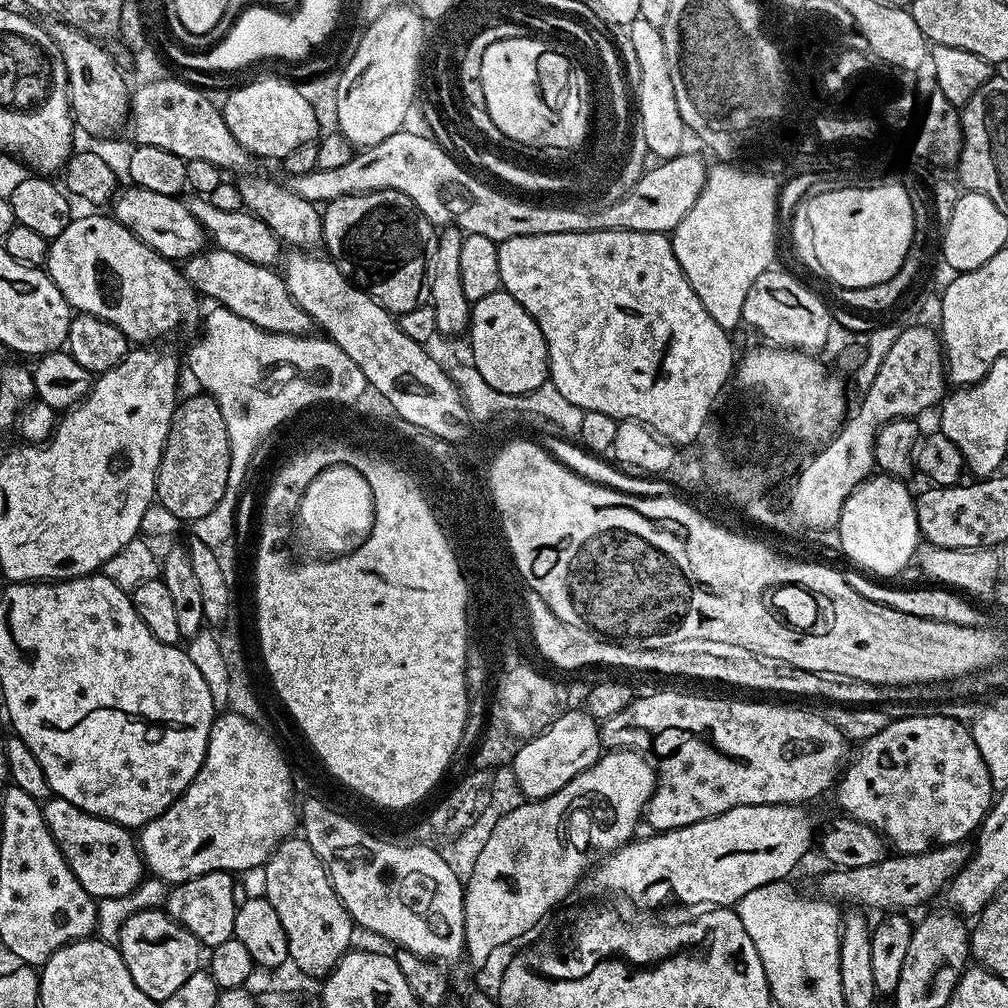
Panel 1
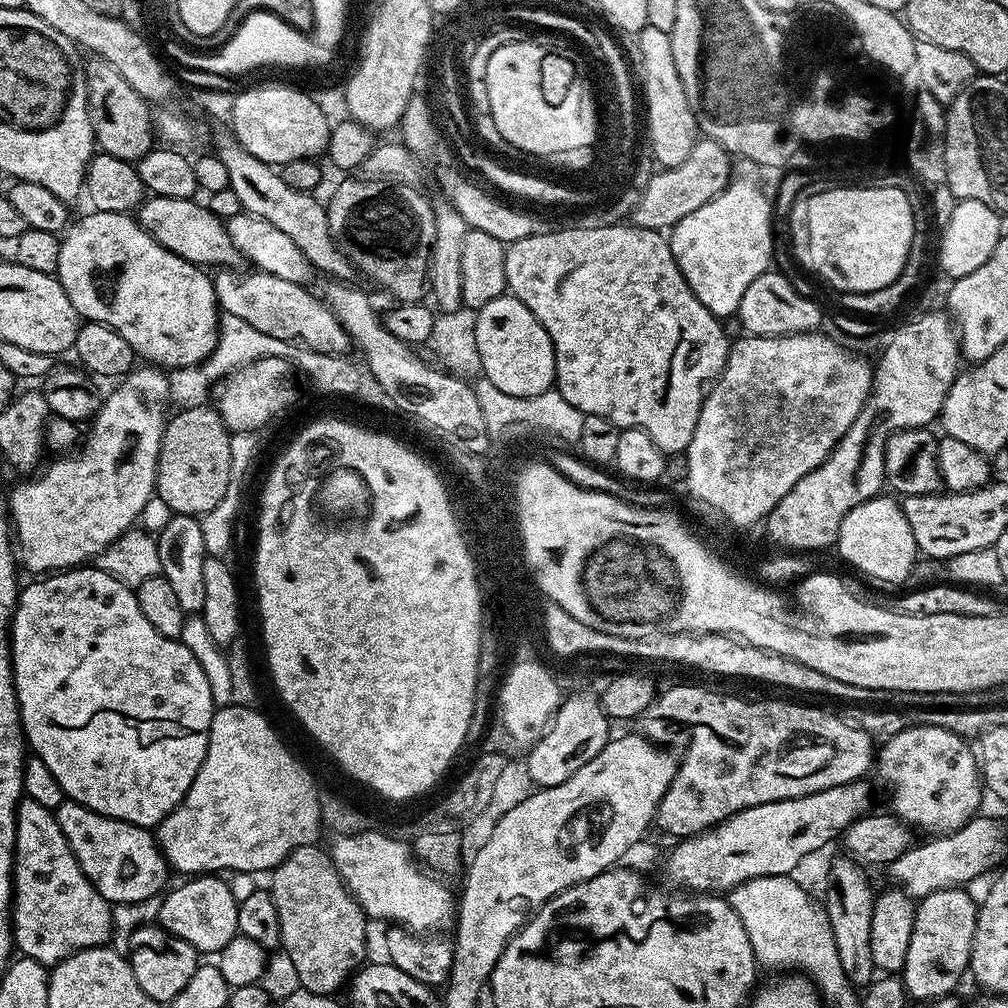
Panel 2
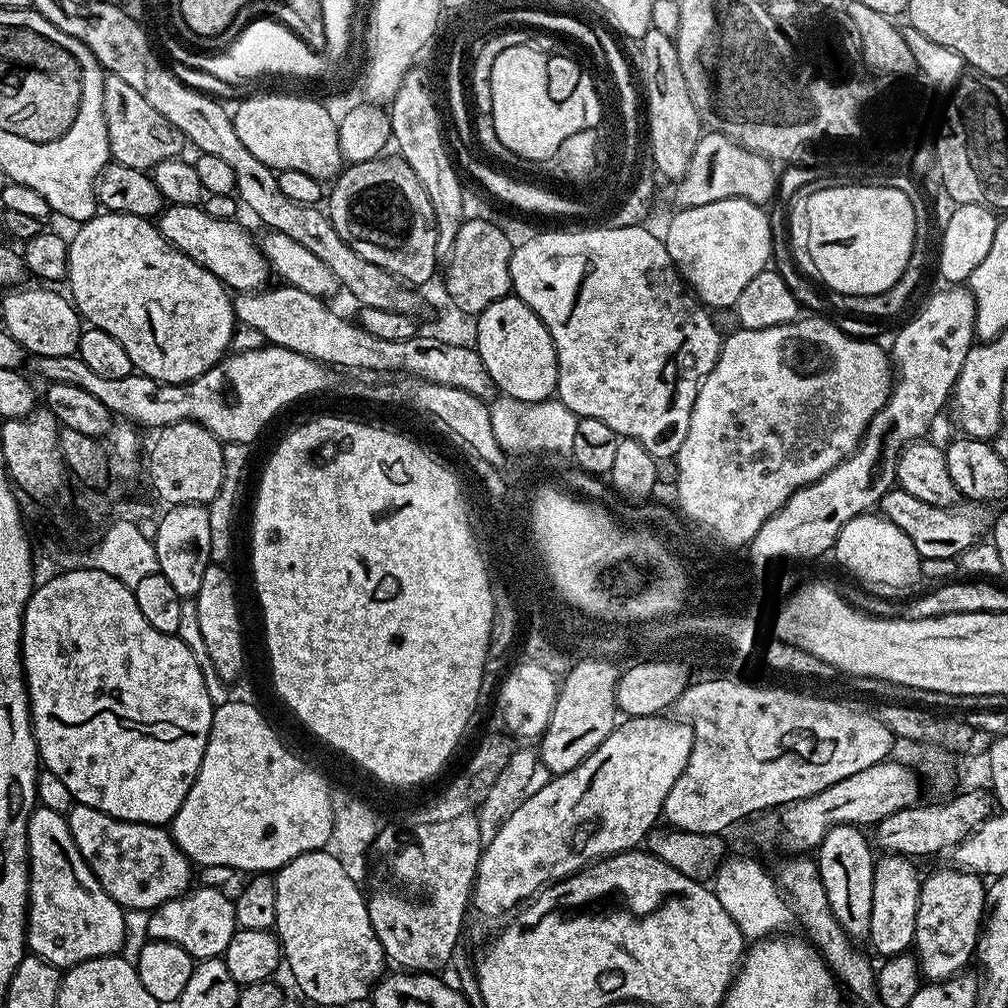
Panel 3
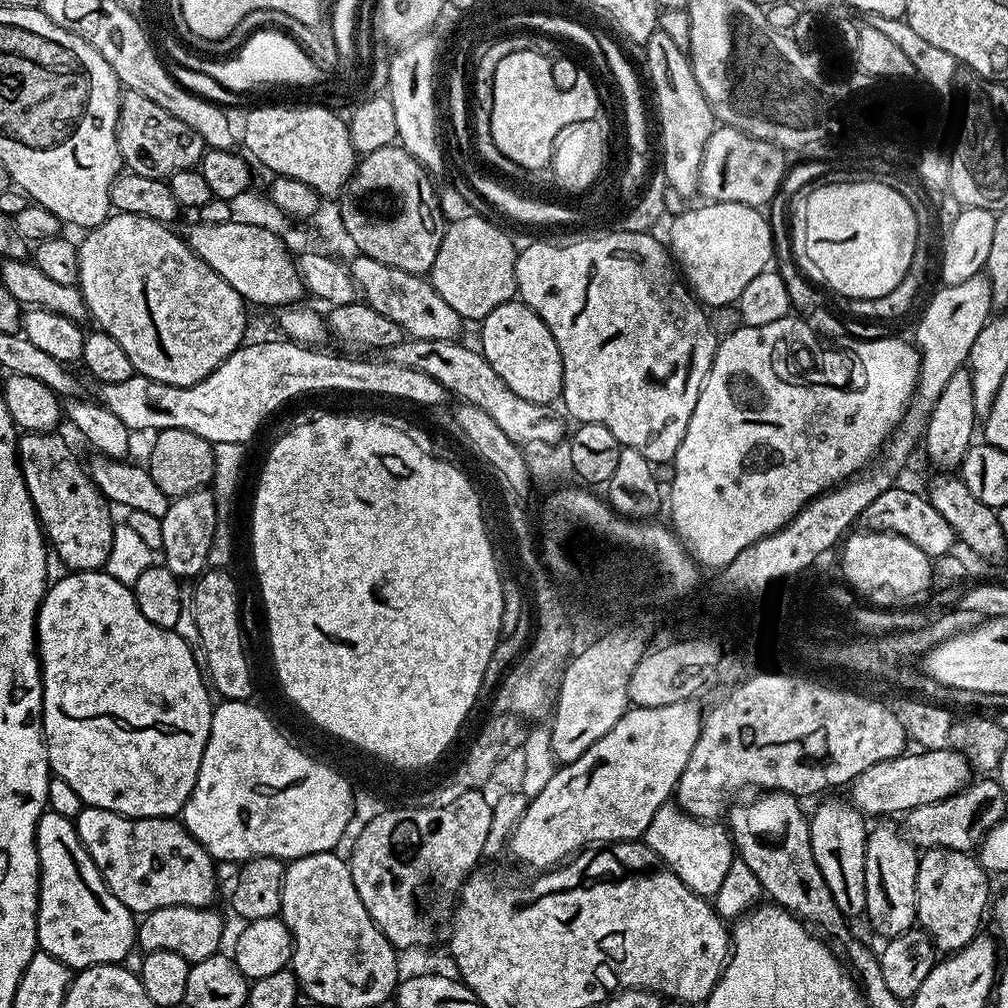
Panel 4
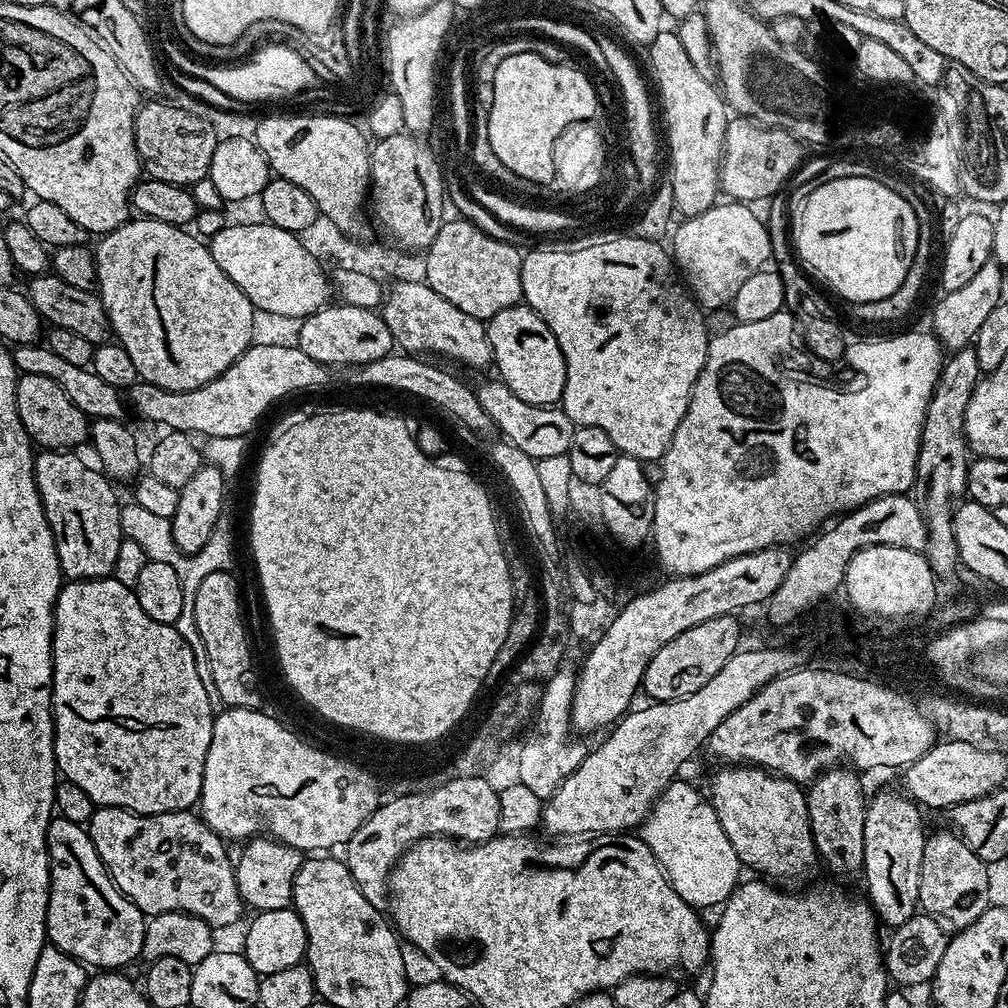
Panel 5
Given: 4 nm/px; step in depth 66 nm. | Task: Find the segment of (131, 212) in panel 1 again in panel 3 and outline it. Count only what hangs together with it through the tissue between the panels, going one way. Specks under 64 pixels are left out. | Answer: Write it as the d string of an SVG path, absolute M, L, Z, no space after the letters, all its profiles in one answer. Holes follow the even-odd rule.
M169 203L158 217L158 227L179 252L211 270L229 289L237 293L251 292L263 289L269 283L270 267L261 252L261 245L255 239L252 241L248 237L249 229L241 227L235 219L215 220L204 212L203 207Z

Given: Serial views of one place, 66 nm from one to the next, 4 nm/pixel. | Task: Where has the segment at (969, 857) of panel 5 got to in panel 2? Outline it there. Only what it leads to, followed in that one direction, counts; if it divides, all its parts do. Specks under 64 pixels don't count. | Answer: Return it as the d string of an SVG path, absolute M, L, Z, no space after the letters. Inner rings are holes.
M963 887L946 888L934 894L923 897L917 903L916 917L914 918L914 934L910 934L910 946L906 950L906 962L902 969L902 979L907 995L923 1002L937 1000L943 996L951 996L960 984L960 975L968 972L970 946L974 942L974 926L976 925L976 910L978 904Z

